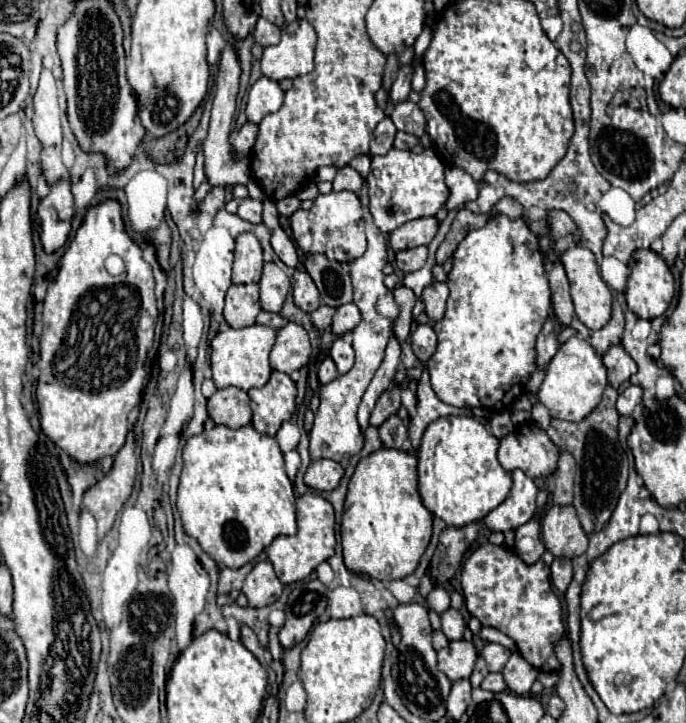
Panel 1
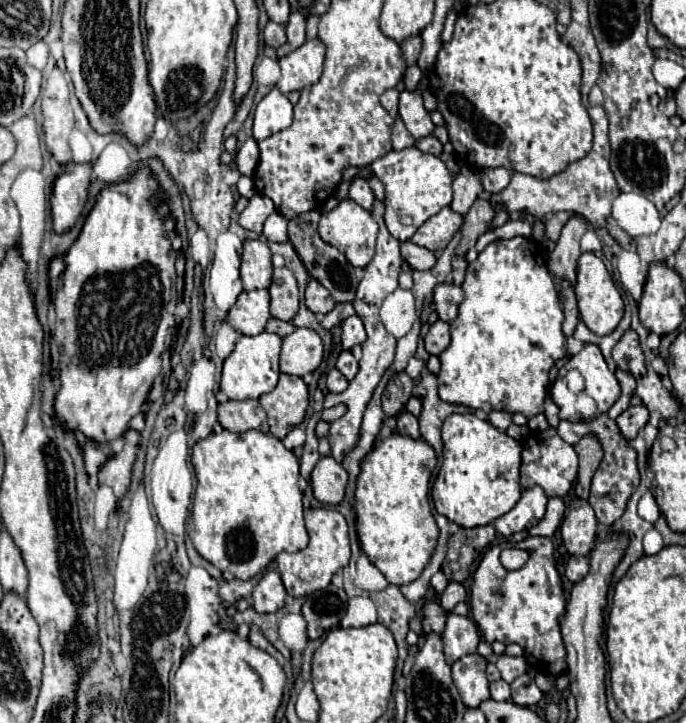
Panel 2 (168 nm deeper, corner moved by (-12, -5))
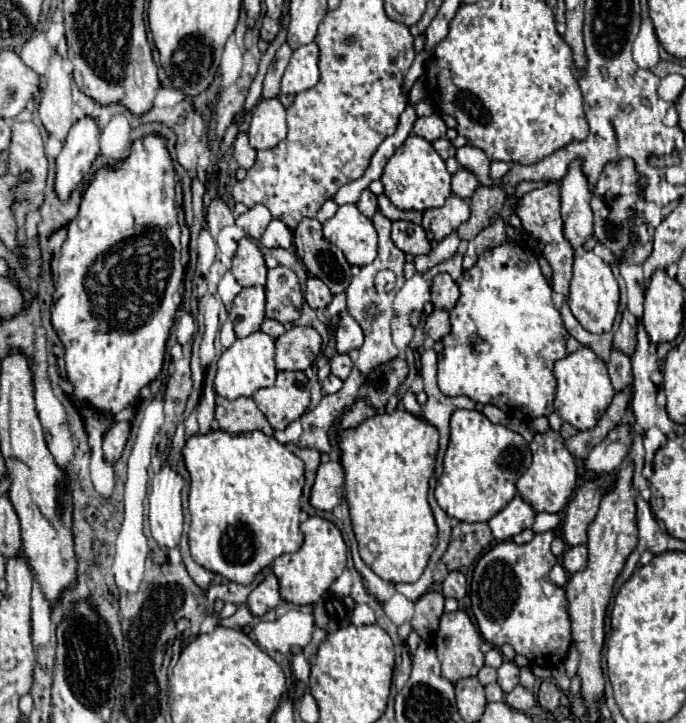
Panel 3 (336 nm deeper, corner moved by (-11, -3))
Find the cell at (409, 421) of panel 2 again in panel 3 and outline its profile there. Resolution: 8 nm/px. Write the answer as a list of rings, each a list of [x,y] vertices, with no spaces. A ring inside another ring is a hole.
[[[408,390],[406,394],[404,394],[404,398],[402,398],[402,406],[404,406],[404,410],[406,412],[412,412],[414,416],[422,416],[422,408],[420,408],[420,404],[416,402],[416,396]]]

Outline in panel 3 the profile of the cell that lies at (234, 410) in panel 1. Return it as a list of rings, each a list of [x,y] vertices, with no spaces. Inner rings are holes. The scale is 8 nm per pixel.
[[[240,396],[236,400],[224,400],[220,398],[216,404],[216,422],[220,430],[230,434],[242,434],[250,430],[260,430],[268,436],[272,436],[272,426],[268,424],[266,416],[258,410],[256,402],[252,398]]]

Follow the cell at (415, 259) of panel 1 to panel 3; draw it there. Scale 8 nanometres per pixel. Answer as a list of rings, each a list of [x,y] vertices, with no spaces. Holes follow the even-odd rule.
[[[410,220],[392,222],[392,242],[396,244],[396,248],[412,256],[422,256],[432,250],[432,244],[428,242],[422,226]]]

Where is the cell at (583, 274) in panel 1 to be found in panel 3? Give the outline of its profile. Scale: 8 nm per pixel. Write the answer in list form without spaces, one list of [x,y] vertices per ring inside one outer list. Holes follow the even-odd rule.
[[[580,252],[574,258],[574,276],[570,282],[570,296],[568,296],[568,306],[576,316],[576,320],[588,332],[594,332],[594,334],[610,332],[614,318],[618,314],[618,300],[620,300],[620,292],[618,292],[618,282],[612,274],[612,268],[594,252]]]

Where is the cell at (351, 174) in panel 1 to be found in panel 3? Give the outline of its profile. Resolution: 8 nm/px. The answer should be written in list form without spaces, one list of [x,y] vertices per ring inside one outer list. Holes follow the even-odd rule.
[[[366,188],[366,190],[362,190],[362,194],[360,194],[360,200],[356,202],[356,206],[358,206],[358,210],[366,216],[366,218],[372,218],[374,216],[374,212],[378,210],[378,204],[376,204],[376,196]]]

